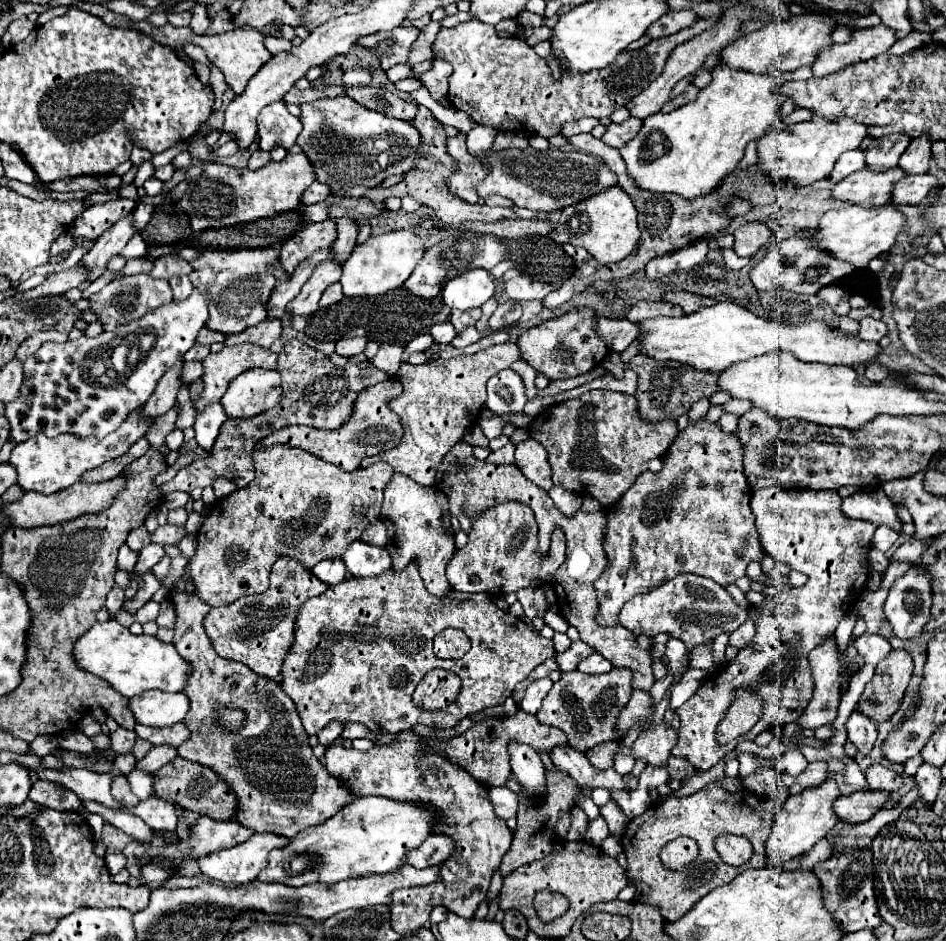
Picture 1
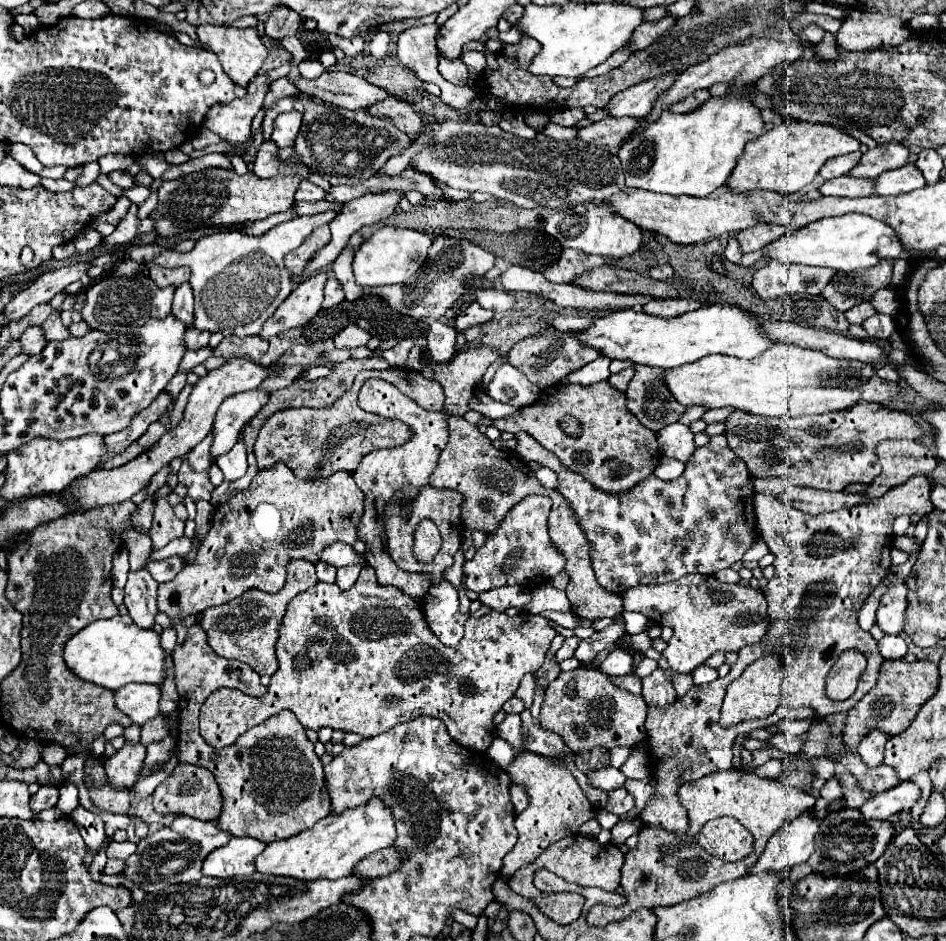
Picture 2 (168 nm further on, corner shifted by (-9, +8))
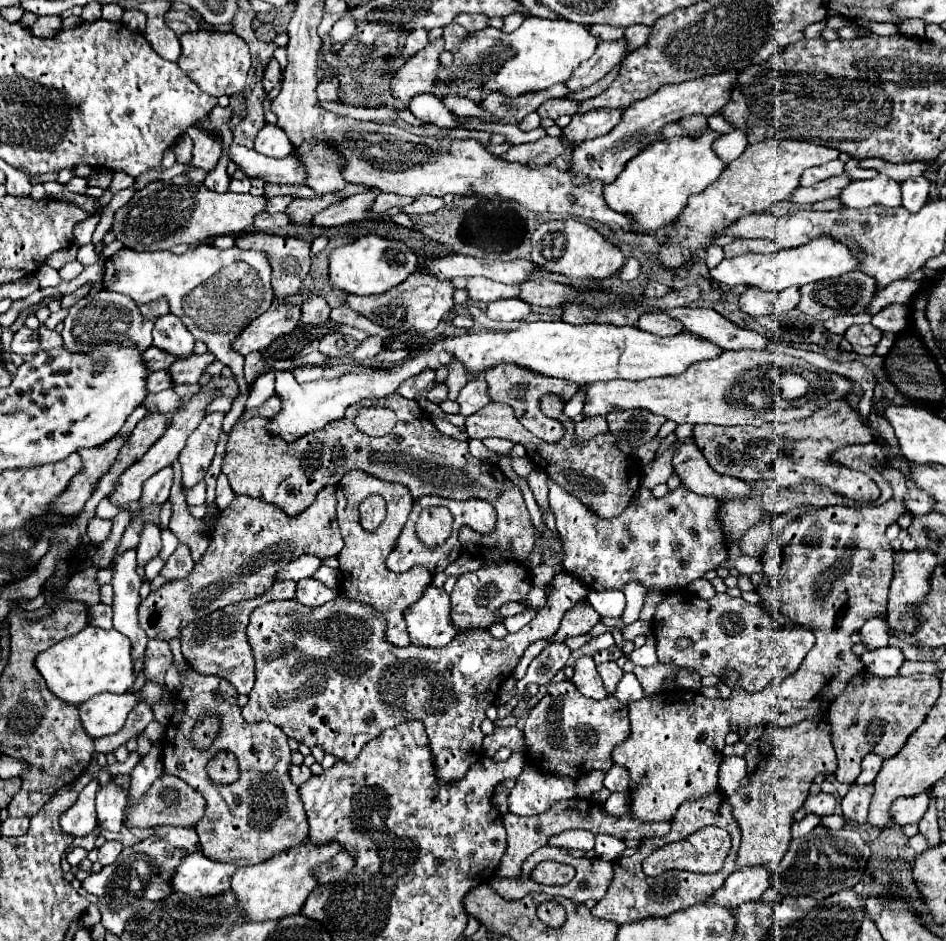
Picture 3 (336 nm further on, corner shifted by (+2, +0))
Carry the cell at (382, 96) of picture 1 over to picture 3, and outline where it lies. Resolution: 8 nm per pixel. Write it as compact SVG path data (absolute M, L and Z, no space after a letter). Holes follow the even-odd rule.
M275 58L269 60L269 64L265 66L265 72L263 72L263 90L269 92L273 88L277 88L281 84L281 68L279 68L279 62Z

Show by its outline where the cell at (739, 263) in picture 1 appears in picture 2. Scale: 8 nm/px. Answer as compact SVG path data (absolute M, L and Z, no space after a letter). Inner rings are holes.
M844 214L844 216L822 218L820 222L812 222L800 230L786 232L768 248L744 254L740 266L752 266L760 260L760 256L776 258L788 264L810 264L810 266L826 266L842 272L854 272L862 268L872 268L880 260L904 258L904 248L892 226L888 226L886 222L880 222L864 214Z

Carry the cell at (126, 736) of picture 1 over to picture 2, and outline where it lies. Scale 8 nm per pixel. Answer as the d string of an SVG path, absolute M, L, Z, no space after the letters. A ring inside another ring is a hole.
M126 742L120 750L116 750L114 756L110 756L104 762L108 780L114 786L122 786L122 788L132 788L136 784L136 776L142 768L146 756L146 748L138 742Z

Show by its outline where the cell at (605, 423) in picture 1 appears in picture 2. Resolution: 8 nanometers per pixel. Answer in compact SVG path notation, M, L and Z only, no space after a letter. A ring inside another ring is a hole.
M606 380L590 386L554 384L542 390L536 404L520 408L508 420L496 420L500 432L526 430L546 450L558 456L564 468L584 476L590 484L604 492L624 492L650 476L660 460L656 432L640 426L640 420L626 408L626 394L610 386ZM562 416L574 416L582 424L580 436L568 436L562 430Z

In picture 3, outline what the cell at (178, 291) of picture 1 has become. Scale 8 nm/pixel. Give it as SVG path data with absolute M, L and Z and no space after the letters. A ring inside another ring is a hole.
M167 314L167 318L161 318L155 322L153 344L175 358L189 358L193 354L195 338L179 318L173 318L173 314Z

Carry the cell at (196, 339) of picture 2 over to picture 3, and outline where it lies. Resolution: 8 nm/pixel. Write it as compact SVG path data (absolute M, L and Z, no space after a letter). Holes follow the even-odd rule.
M151 346L149 350L145 350L141 354L147 372L157 372L157 370L167 370L169 364L175 362L175 358L169 358L169 354L165 354L163 350L157 350L157 346Z

